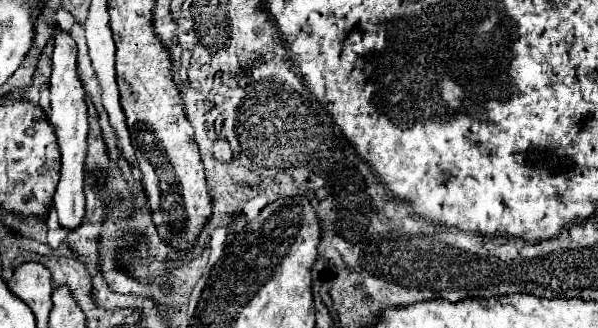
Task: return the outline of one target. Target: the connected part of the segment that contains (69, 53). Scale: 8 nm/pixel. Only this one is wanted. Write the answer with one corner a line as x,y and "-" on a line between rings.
55,29
55,51
53,51
53,73
51,73
51,123
55,125
59,147
61,147
61,181
55,191
53,207
59,217
59,225
67,231
77,229
85,217
85,157
87,157
87,105
85,89
77,75
77,47
67,31

